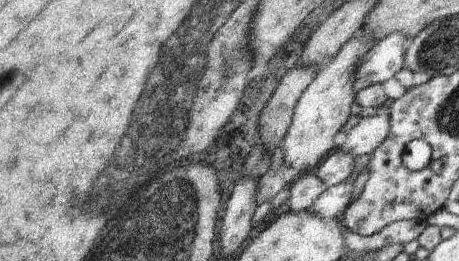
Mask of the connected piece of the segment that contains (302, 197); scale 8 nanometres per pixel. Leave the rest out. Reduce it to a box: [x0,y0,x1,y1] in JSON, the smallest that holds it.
[287,171,328,212]

